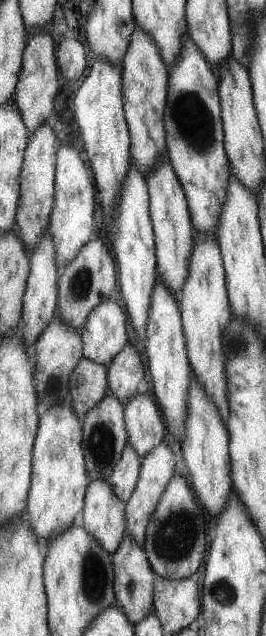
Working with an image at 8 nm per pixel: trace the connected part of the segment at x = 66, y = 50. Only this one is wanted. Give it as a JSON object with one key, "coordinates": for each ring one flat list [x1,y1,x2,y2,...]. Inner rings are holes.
{"coordinates":[[61,39,55,51,55,59,63,81,75,81,87,67,85,49,74,39]]}

